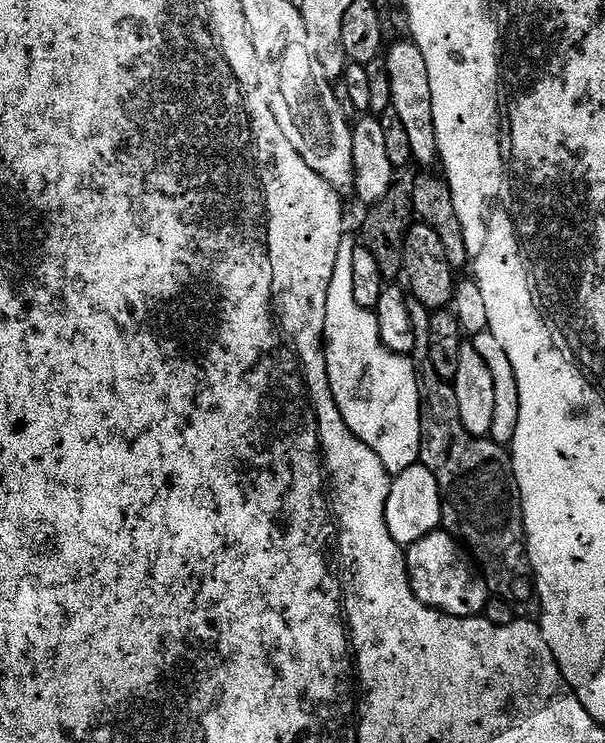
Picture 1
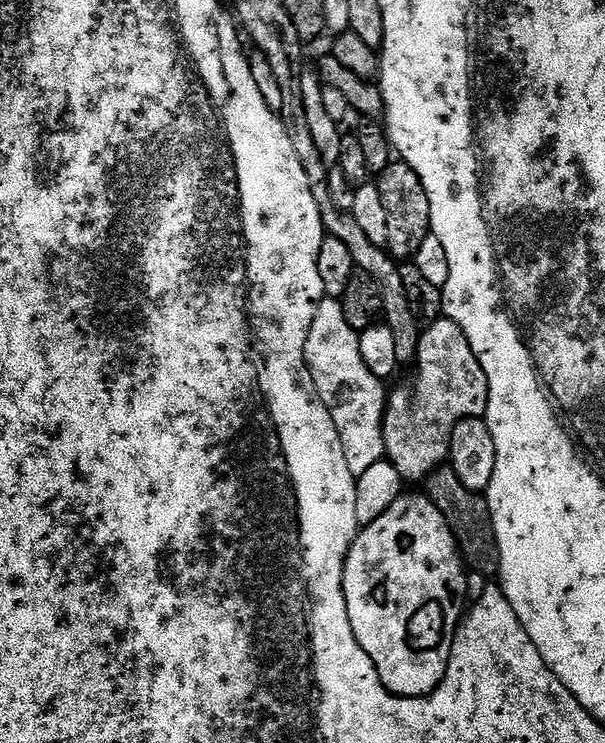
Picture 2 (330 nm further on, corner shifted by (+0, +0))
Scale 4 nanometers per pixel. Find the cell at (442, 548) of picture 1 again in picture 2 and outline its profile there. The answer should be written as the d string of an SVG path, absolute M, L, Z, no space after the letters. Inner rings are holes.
M401 494L392 503L390 510L386 510L386 514L374 518L374 522L363 525L357 531L356 540L350 546L348 557L344 563L346 610L350 618L350 626L354 630L354 638L358 638L362 650L366 650L366 654L370 654L370 662L374 662L374 666L378 670L378 678L384 683L384 689L391 692L392 695L405 698L431 696L444 680L448 665L452 663L452 640L456 636L457 627L462 619L462 609L465 607L464 595L468 592L468 580L464 577L464 572L466 573L466 564L461 557L460 549L456 546L456 536L446 522L446 518L438 510L436 503L429 500L427 495L408 496L408 494Z

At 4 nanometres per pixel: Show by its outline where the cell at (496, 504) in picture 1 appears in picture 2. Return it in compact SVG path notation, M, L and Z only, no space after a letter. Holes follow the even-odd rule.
M445 466L432 473L427 481L426 495L438 506L438 510L446 518L456 536L456 546L460 549L461 557L467 567L484 576L495 577L500 567L500 552L496 548L496 536L492 532L492 519L488 513L488 502L483 495L471 492L453 472L451 467Z

